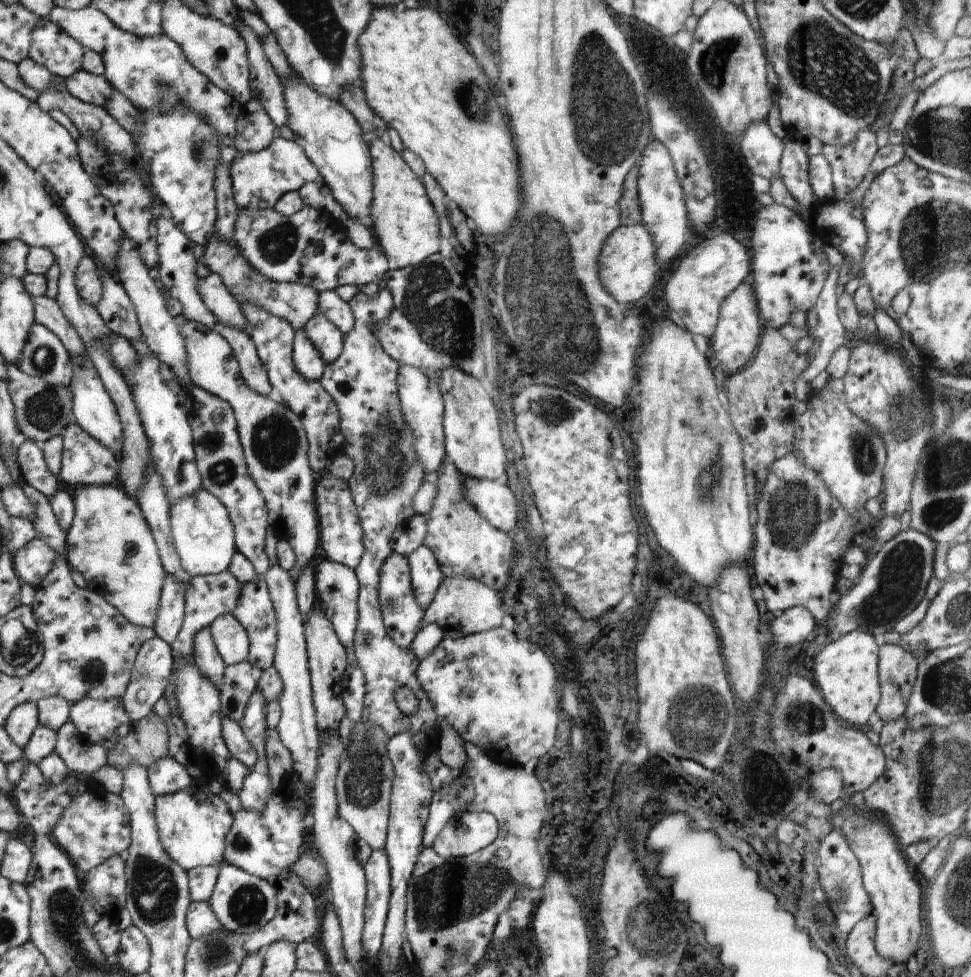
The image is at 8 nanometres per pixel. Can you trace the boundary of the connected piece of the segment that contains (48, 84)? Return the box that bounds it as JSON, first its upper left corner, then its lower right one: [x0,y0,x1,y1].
[17,56,66,94]

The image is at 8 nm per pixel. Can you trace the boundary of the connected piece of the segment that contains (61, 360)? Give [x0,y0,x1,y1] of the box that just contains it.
[17,322,74,386]

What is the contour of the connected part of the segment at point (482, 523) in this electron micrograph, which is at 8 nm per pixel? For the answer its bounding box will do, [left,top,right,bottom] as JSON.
[423,458,515,593]

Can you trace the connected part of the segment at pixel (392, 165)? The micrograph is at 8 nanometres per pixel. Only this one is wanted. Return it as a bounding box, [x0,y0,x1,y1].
[369,136,439,269]

